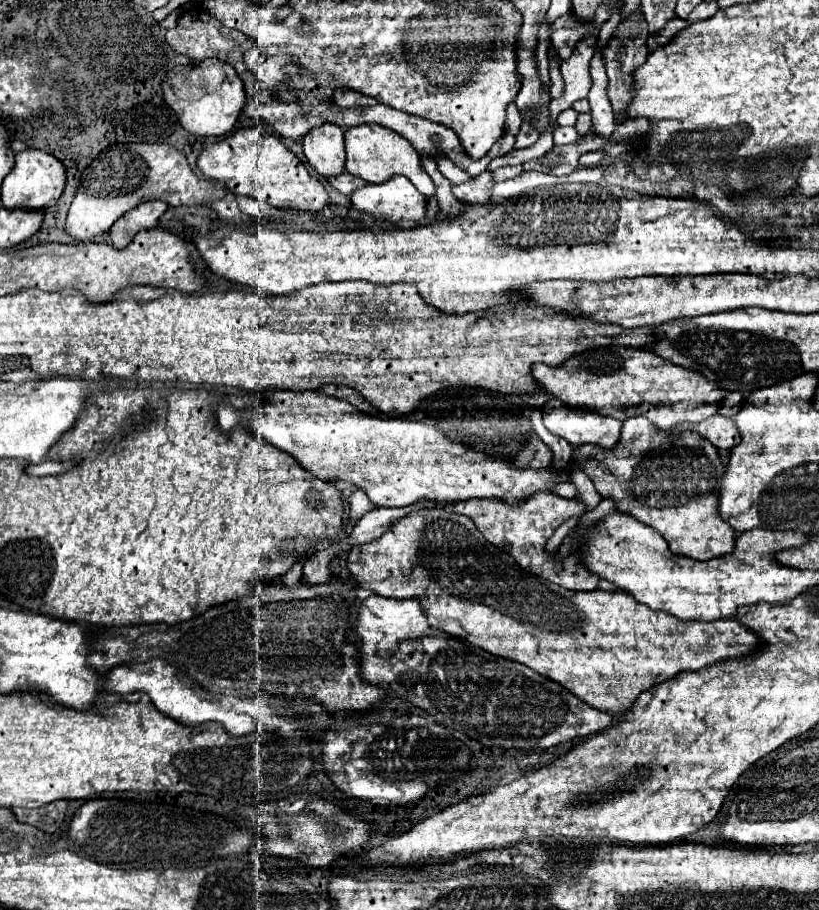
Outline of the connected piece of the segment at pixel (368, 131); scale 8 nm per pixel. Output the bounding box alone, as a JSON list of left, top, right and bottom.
[345,125,435,201]

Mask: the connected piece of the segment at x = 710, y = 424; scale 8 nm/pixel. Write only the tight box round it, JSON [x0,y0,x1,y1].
[689,415,741,451]

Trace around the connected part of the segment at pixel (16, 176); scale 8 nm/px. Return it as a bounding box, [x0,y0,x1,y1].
[1,149,65,209]

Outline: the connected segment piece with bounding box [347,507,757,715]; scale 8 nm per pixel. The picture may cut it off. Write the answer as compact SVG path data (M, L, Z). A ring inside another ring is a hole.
M437 507L437 509L423 509L423 511L415 511L407 517L403 517L401 521L397 521L395 525L389 527L387 533L383 533L379 539L367 543L367 545L357 545L353 547L349 553L347 553L347 569L349 569L349 575L353 581L357 581L357 585L361 589L367 589L375 595L381 595L381 597L391 597L391 599L419 599L425 615L427 615L427 623L443 633L449 633L453 637L459 637L459 639L469 639L471 645L475 647L481 647L485 651L491 651L493 655L497 657L503 657L503 659L513 659L517 663L523 663L527 667L531 667L533 671L541 673L543 677L549 677L557 683L561 683L563 687L567 687L571 693L575 693L579 699L583 699L587 705L595 707L595 709L601 709L601 711L607 711L607 713L613 713L613 715L621 715L625 713L627 709L631 709L633 701L637 699L637 695L641 691L647 691L651 689L653 685L657 683L663 683L667 681L669 677L677 675L679 671L685 671L685 669L703 669L715 661L721 661L721 659L733 659L733 657L745 657L745 655L751 655L757 647L757 637L753 631L749 631L747 627L743 627L739 621L735 619L719 619L719 621L679 621L677 617L671 617L669 613L659 613L659 611L653 611L653 609L647 609L645 605L637 603L629 593L623 593L623 591L601 591L601 589L595 589L595 591L567 591L555 583L549 583L545 579L539 579L535 577L533 573L521 569L507 553L503 553L501 549L497 549L495 545L487 543L483 539L483 535L477 531L477 527L471 523L469 517L465 515L459 515L455 513L453 509L445 507ZM403 575L411 575L411 577L429 577L435 585L403 585Z

